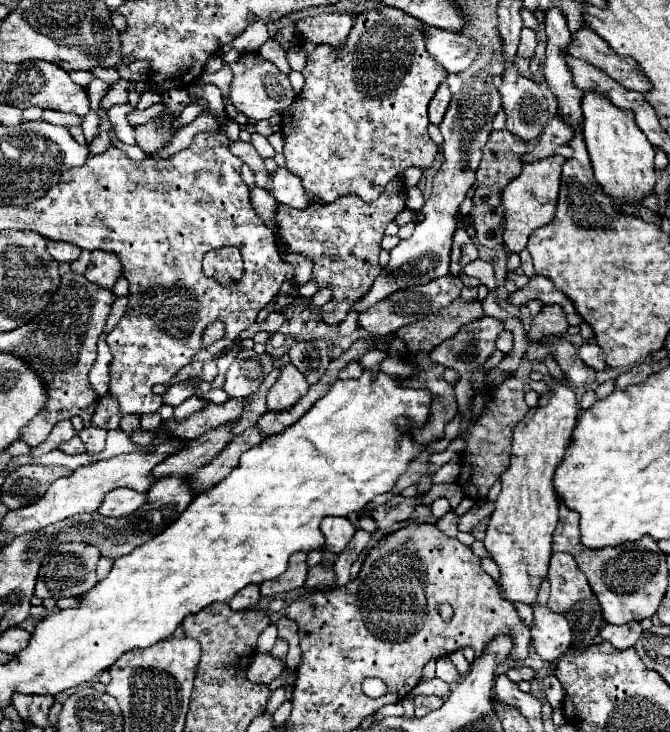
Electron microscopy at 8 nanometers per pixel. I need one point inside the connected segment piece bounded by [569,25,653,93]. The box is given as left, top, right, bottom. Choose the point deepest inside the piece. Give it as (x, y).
(585, 44)

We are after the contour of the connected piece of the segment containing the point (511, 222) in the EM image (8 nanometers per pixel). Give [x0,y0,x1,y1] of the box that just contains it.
[501,155,567,253]

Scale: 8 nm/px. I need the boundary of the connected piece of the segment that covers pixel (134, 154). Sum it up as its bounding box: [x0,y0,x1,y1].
[111,137,149,163]

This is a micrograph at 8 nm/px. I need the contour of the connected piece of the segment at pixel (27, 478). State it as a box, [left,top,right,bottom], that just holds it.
[1,465,73,509]

